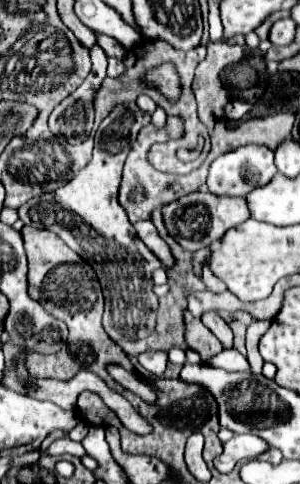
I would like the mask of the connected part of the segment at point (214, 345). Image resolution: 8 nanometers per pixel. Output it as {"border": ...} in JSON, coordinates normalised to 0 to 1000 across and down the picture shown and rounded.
{"border":[[[630,643],[617,647],[617,705],[677,742],[697,742],[737,725],[730,700],[670,667],[670,659],[643,655]]]}

